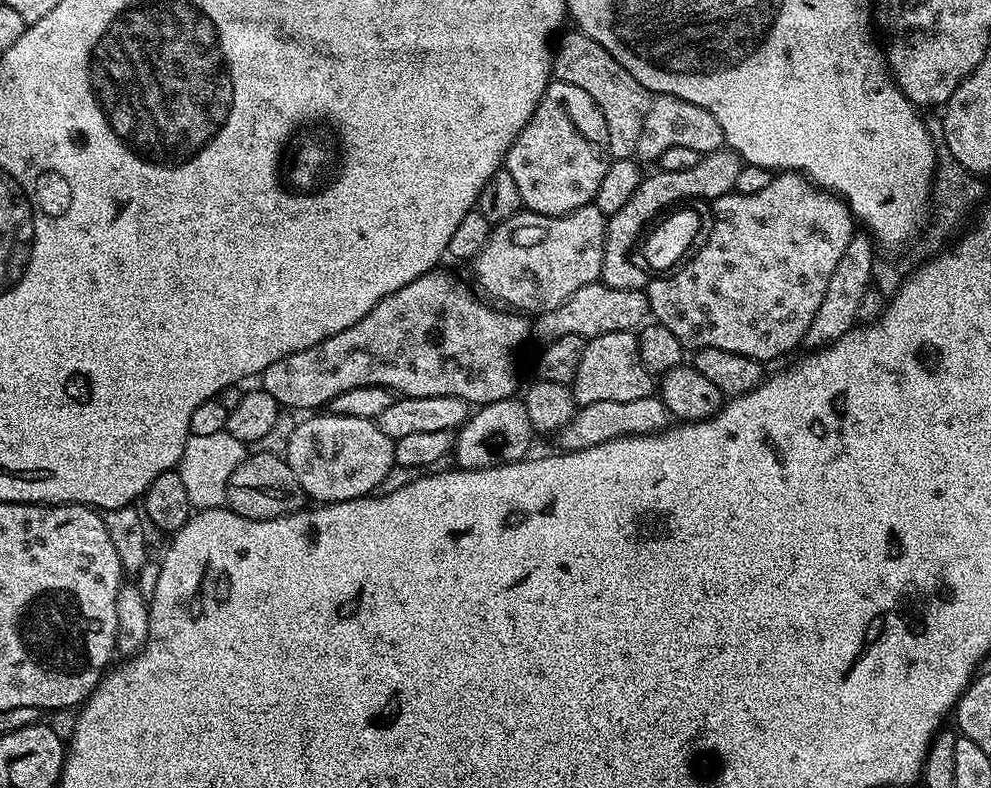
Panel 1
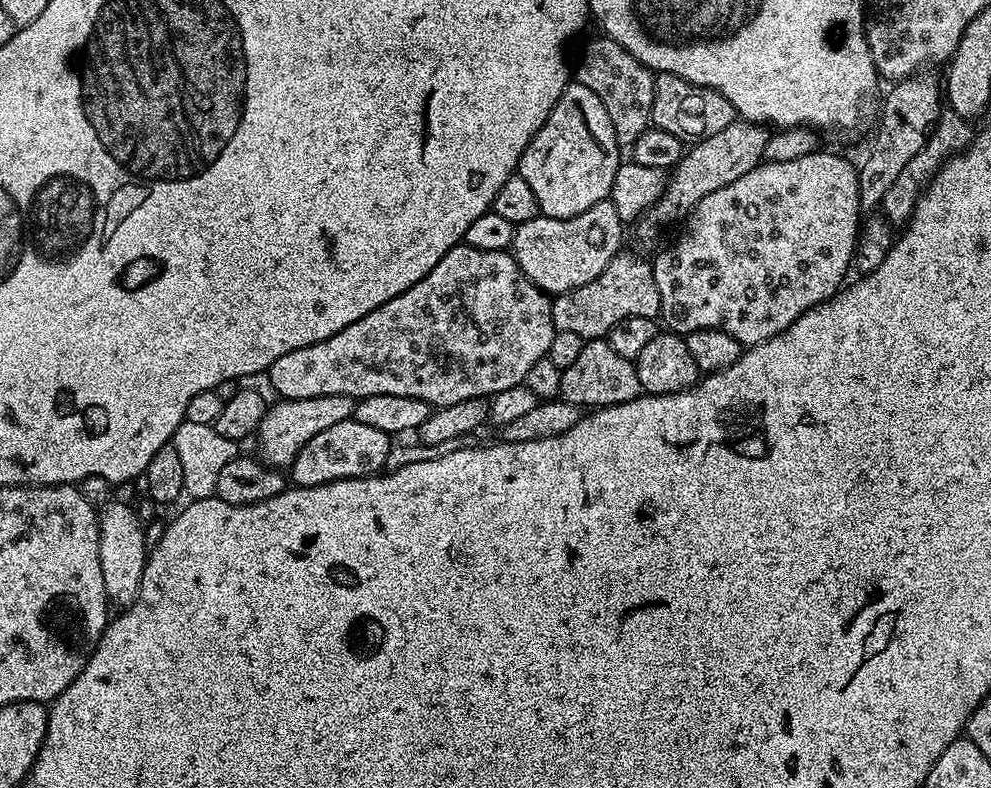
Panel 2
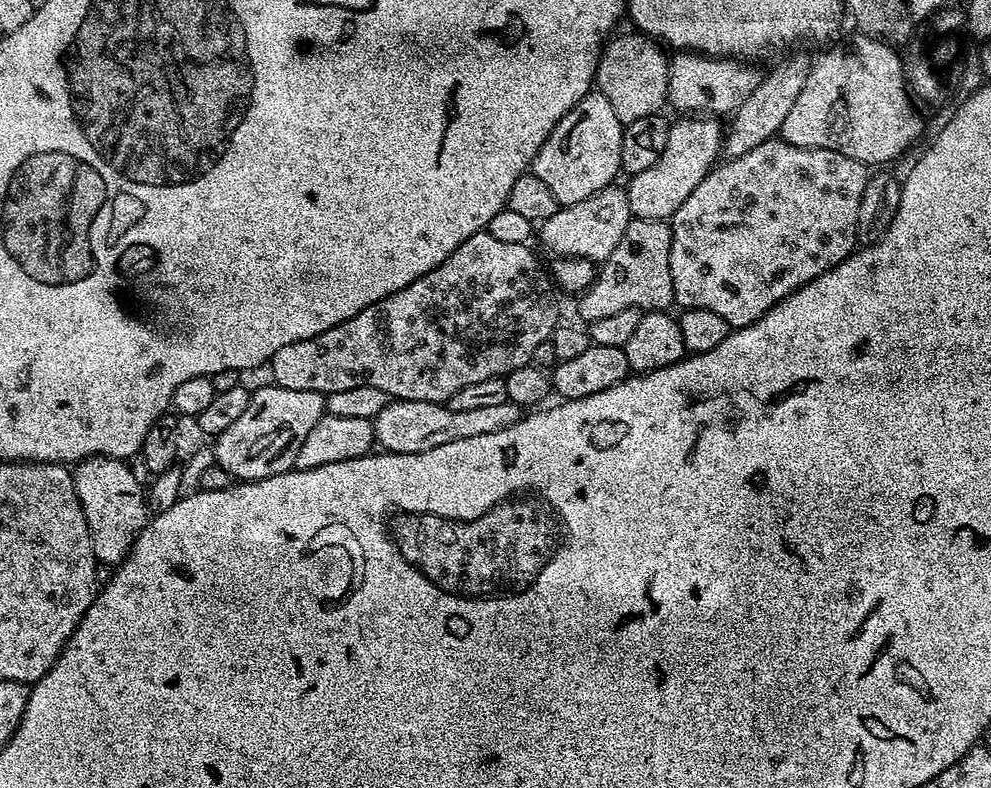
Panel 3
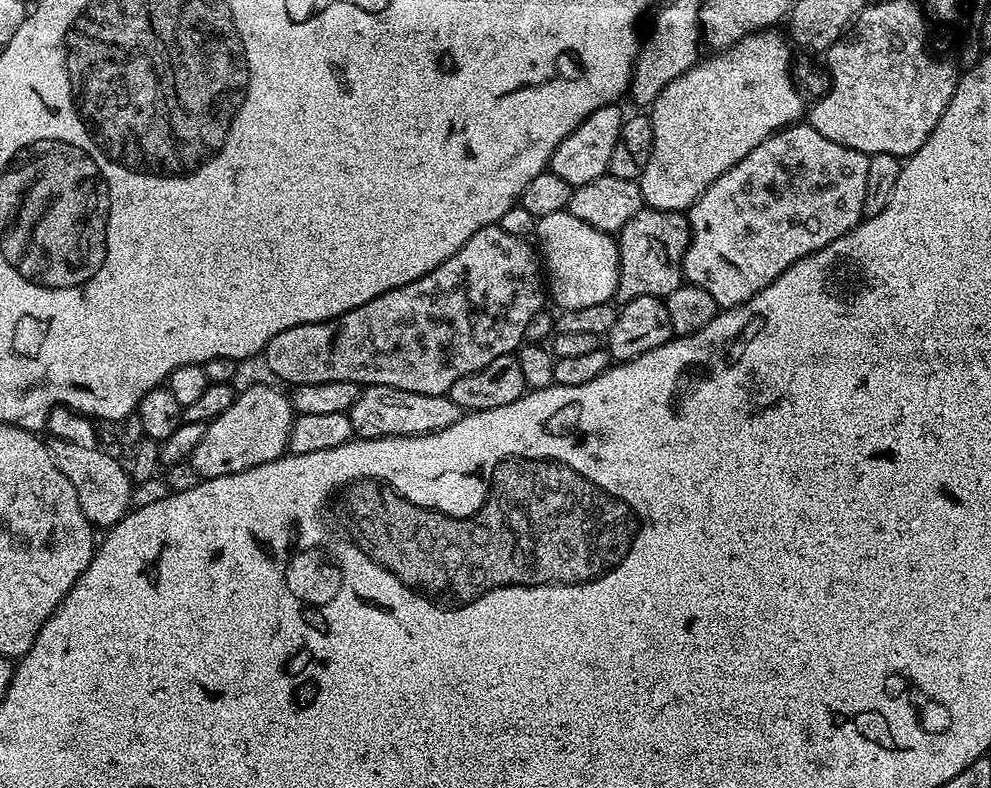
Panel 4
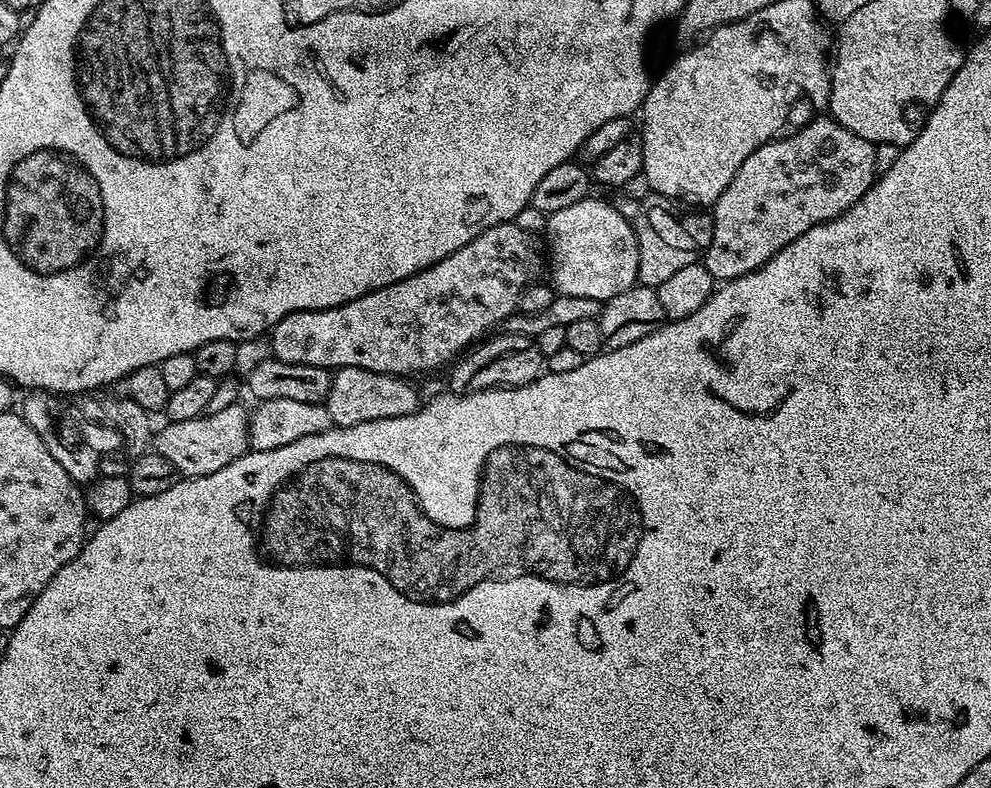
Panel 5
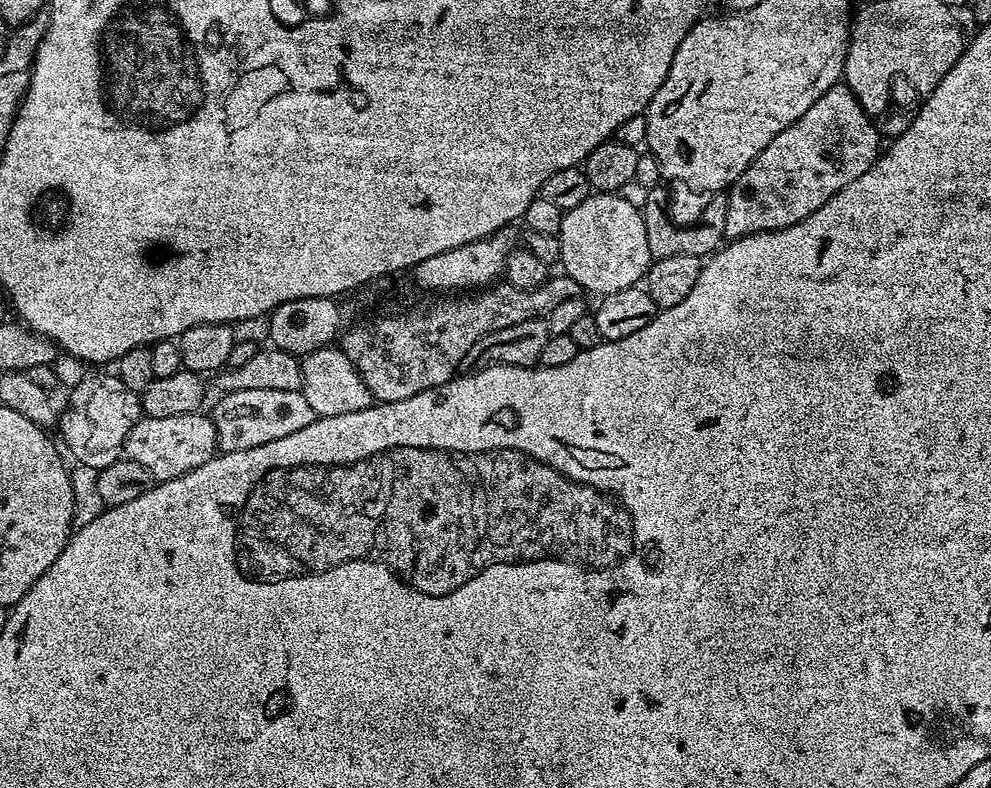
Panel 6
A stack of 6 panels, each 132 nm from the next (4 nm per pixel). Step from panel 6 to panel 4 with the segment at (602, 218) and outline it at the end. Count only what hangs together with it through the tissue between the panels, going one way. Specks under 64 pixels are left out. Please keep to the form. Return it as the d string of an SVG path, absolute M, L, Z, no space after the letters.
M567 210L558 214L546 214L539 217L534 233L539 255L542 257L542 268L546 273L546 288L550 300L557 304L557 309L573 312L586 306L598 306L609 303L616 295L616 287L620 281L620 246L617 237L610 232L603 232L582 218L574 218Z

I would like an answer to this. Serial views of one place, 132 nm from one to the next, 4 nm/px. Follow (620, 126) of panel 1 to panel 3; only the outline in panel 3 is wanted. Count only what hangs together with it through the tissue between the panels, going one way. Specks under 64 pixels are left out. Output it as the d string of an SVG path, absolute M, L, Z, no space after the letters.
M635 30L625 36L613 35L604 45L600 62L596 67L595 91L610 102L614 114L623 125L638 122L638 118L650 118L668 104L668 61L665 49L652 37Z

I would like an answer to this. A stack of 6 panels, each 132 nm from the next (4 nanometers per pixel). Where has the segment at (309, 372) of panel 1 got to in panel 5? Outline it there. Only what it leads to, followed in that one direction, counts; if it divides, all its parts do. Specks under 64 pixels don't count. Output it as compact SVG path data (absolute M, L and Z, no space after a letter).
M515 222L499 224L466 242L462 250L454 250L454 254L442 258L442 262L416 272L410 278L402 278L402 282L394 282L342 306L286 314L286 318L272 327L271 355L282 362L302 366L329 370L358 366L362 370L401 378L413 378L419 372L432 372L443 364L451 365L457 357L481 343L493 330L499 329L517 311L516 303L522 290L526 290L528 284L537 283L539 276L536 275L543 268L545 271L546 260L536 240L533 233L522 230Z

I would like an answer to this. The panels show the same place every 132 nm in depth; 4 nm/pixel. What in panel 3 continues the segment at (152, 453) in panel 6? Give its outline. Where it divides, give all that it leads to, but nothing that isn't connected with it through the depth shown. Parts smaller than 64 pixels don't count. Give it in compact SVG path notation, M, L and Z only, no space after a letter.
M269 383L267 387L255 389L241 417L228 429L222 430L220 436L215 437L214 462L218 466L222 466L222 470L226 470L226 474L230 474L233 481L261 480L270 478L274 474L293 471L296 468L296 459L302 441L310 435L310 430L314 430L314 426L318 426L318 422L326 415L325 393L314 390L286 390L273 383Z

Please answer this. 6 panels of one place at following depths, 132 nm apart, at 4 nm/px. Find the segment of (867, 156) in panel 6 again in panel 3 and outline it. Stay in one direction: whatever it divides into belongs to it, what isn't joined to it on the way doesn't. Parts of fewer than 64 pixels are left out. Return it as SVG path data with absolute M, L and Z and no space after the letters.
M773 138L762 142L762 146L754 146L754 150L741 156L733 156L717 163L698 186L678 206L678 210L671 218L672 241L670 242L670 278L674 282L674 301L681 309L705 308L714 310L714 314L726 318L729 329L745 328L750 326L762 314L782 302L791 292L797 292L806 282L826 274L834 266L842 263L847 256L852 255L857 247L855 226L857 225L858 206L861 205L862 192L864 191L870 175L869 165L858 162L854 158L846 158L846 154L838 154L834 150L825 148L799 148L790 146L784 140Z

